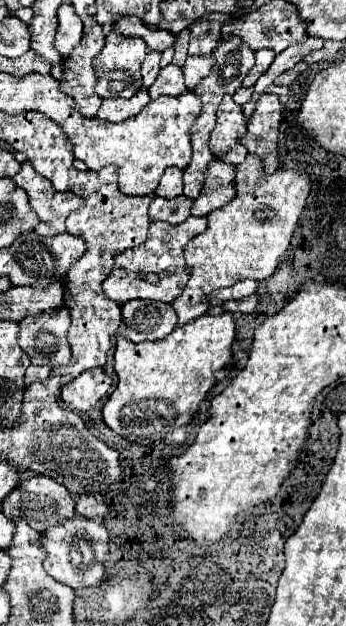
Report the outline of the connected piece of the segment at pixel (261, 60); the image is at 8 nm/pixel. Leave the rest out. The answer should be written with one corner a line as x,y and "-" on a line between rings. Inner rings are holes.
262,48
262,50
258,50
258,52
256,52
256,64
254,64
252,70
246,74
242,86
250,88
250,86
252,86
252,84
254,84
254,82
268,70
268,66
272,64
274,58
276,58
276,52
274,52
274,50
270,50
270,48

